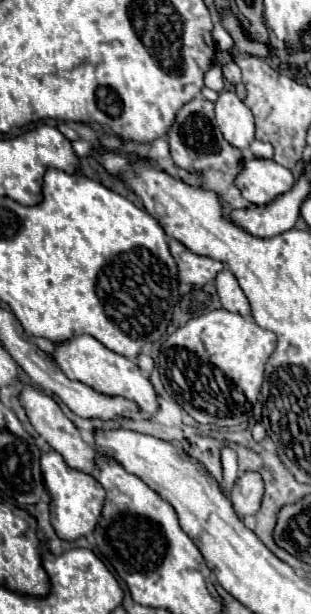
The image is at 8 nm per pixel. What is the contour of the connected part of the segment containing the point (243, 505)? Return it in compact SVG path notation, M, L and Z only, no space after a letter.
M256 471L240 473L240 477L236 479L236 483L230 491L230 501L236 509L236 513L240 517L256 515L256 511L260 509L262 497L264 497L264 481L262 481L260 473L256 473Z

